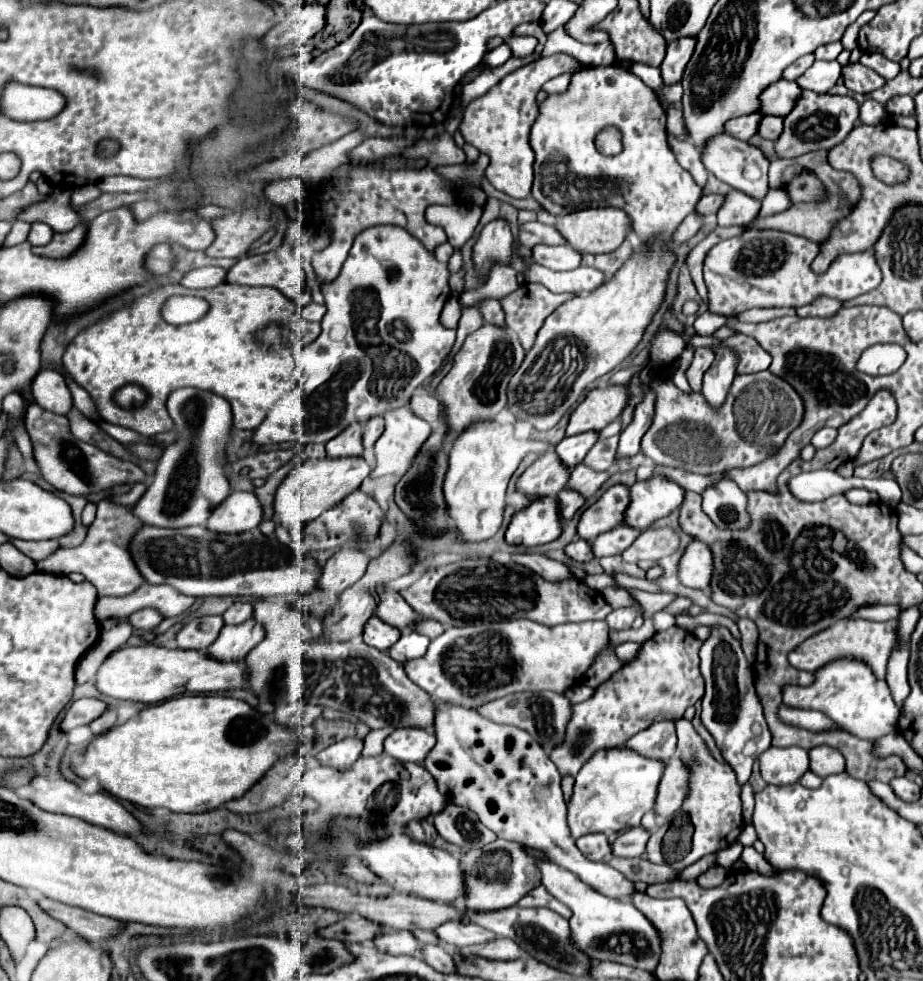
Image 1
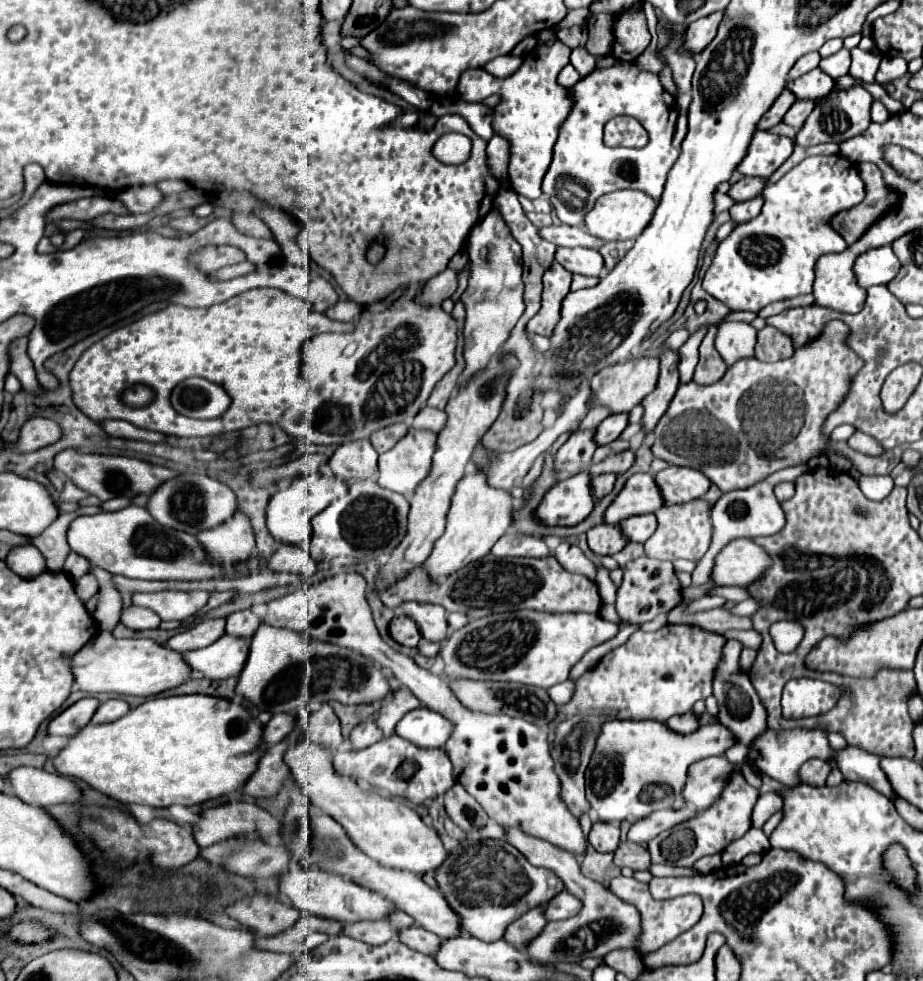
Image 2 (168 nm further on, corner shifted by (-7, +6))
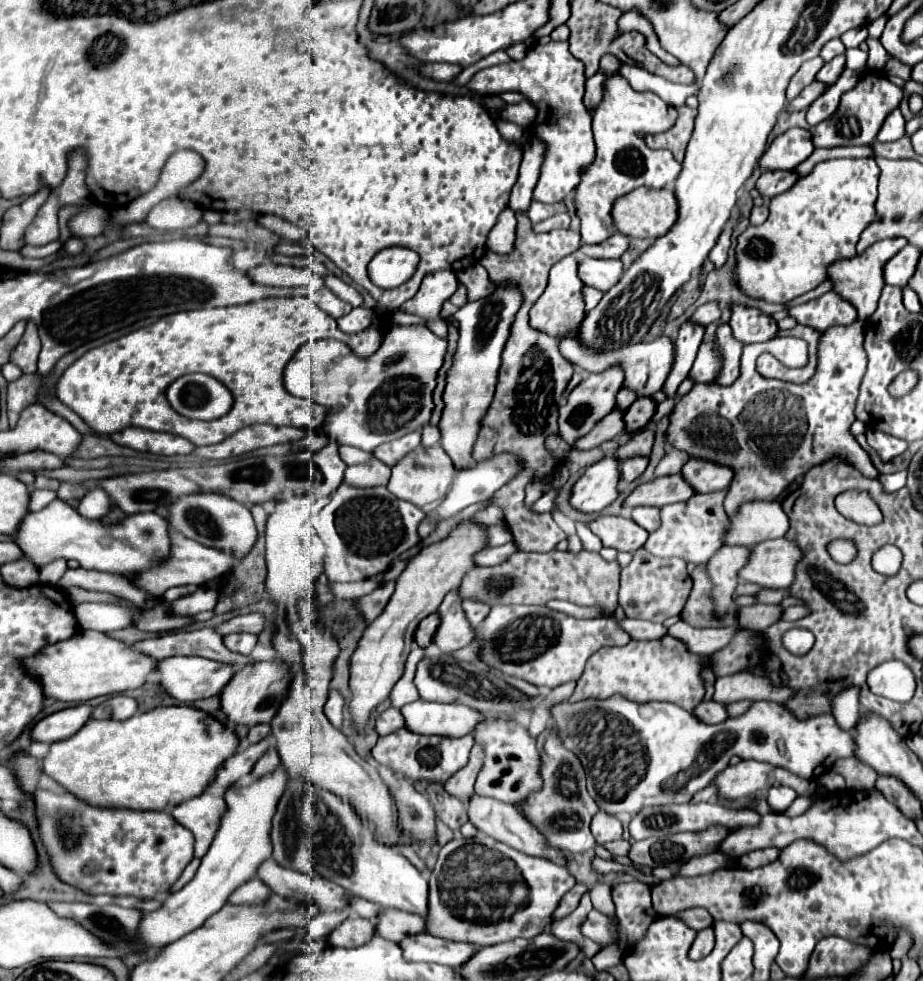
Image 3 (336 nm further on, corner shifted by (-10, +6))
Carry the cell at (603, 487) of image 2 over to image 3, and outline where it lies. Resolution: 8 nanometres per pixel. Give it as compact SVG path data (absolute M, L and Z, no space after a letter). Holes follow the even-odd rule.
M630 458L624 460L620 464L620 482L632 482L634 478L638 478L648 466L648 458Z

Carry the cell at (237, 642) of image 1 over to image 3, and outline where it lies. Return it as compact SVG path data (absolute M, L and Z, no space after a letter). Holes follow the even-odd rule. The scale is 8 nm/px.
M172 656L158 662L158 674L164 690L182 702L192 702L198 698L208 698L218 694L230 682L234 672L236 666L228 666L224 662L208 660L202 656Z

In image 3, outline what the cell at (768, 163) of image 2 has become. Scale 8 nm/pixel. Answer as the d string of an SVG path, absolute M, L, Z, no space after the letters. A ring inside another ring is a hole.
M790 128L772 140L758 166L762 170L794 170L812 154L812 150L810 130Z

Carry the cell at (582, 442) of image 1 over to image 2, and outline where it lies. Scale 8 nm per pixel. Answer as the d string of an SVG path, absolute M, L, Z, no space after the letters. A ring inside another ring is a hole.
M611 414L607 420L603 420L599 426L597 426L597 434L595 434L595 440L599 446L603 444L609 444L613 442L615 438L619 438L619 434L627 428L627 422L629 422L629 414Z

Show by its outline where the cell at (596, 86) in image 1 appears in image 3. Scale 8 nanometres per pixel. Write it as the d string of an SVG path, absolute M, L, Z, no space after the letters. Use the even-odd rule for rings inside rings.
M620 74L608 76L602 86L602 102L592 110L592 132L594 132L594 142L596 142L596 158L590 166L580 170L580 182L574 188L574 206L576 206L576 216L580 218L580 236L582 244L596 244L608 238L614 232L612 220L610 220L610 208L612 202L618 196L624 196L626 192L646 186L646 188L670 188L672 182L676 180L676 174L680 174L680 164L672 156L670 150L650 150L644 140L640 138L642 134L660 134L672 128L676 124L678 112L672 108L668 102L664 102L658 94L654 92L638 92L632 90L628 80Z

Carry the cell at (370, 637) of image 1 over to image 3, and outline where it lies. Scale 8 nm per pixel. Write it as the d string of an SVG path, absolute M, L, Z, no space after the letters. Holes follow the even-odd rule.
M430 614L426 616L418 628L416 628L416 634L414 634L414 640L420 648L426 648L430 642L432 642L432 636L436 632L436 626L438 626L438 614Z

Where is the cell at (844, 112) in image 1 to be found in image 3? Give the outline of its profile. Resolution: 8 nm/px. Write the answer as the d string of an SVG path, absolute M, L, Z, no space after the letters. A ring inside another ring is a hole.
M867 72L860 78L860 84L856 84L850 92L842 96L842 102L838 110L824 122L816 124L812 128L812 142L816 148L834 148L834 146L868 146L872 140L876 140L876 134L890 110L894 110L902 100L902 88L890 84L886 78L878 76L877 72Z

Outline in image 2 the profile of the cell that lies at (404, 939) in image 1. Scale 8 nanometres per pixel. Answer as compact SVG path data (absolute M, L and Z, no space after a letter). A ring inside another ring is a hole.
M377 920L377 922L353 922L353 924L345 924L345 930L341 932L345 936L357 938L365 944L385 944L393 938L397 938L397 932L393 932L391 924L387 920Z

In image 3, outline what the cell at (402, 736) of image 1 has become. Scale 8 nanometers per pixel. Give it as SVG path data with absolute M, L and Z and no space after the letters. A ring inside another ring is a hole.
M412 702L402 708L402 716L406 728L424 736L446 736L460 738L472 732L476 722L484 720L484 714L476 714L476 710L468 710L468 706L452 706L452 704L434 704L434 702Z

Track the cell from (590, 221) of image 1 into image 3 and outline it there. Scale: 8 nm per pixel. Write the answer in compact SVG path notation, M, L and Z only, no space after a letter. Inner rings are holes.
M636 188L624 196L620 196L612 210L610 210L614 228L628 236L630 240L634 238L660 238L668 232L672 222L676 220L676 200L672 198L672 188L664 190L652 190L652 188Z

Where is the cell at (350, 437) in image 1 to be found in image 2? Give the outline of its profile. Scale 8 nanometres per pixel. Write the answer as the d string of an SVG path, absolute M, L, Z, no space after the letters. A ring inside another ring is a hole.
M369 440L345 442L329 458L329 468L333 476L347 482L357 478L371 478L377 474L377 452Z

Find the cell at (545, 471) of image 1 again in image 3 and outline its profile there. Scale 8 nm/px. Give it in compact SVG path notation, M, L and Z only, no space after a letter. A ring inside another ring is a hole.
M614 408L610 414L606 414L588 434L584 434L582 438L578 438L574 442L576 450L592 450L596 446L600 446L606 440L616 438L618 434L624 432L624 422L622 422L622 410Z

